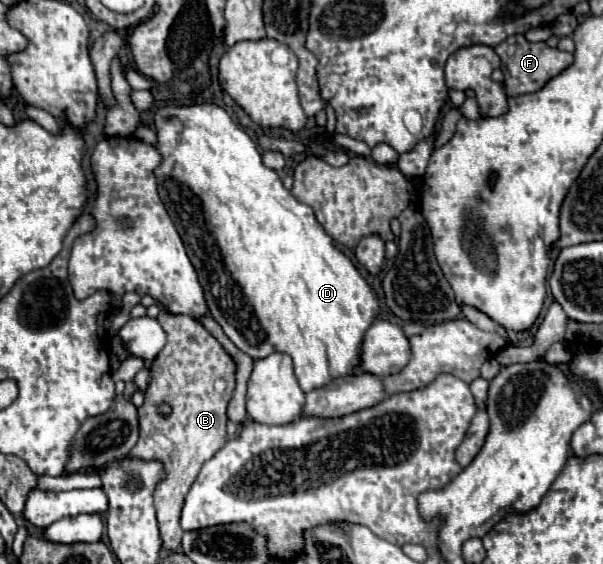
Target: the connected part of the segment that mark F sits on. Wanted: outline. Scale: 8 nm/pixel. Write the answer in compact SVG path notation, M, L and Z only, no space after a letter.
M524 35L508 37L500 45L496 45L494 51L502 61L500 69L504 73L504 89L506 89L506 93L510 97L524 95L524 93L534 93L534 91L542 89L544 83L550 77L558 75L560 71L564 71L574 61L572 53L566 53L566 51L560 51L560 49L552 49L546 43L530 43L530 41L524 39Z

